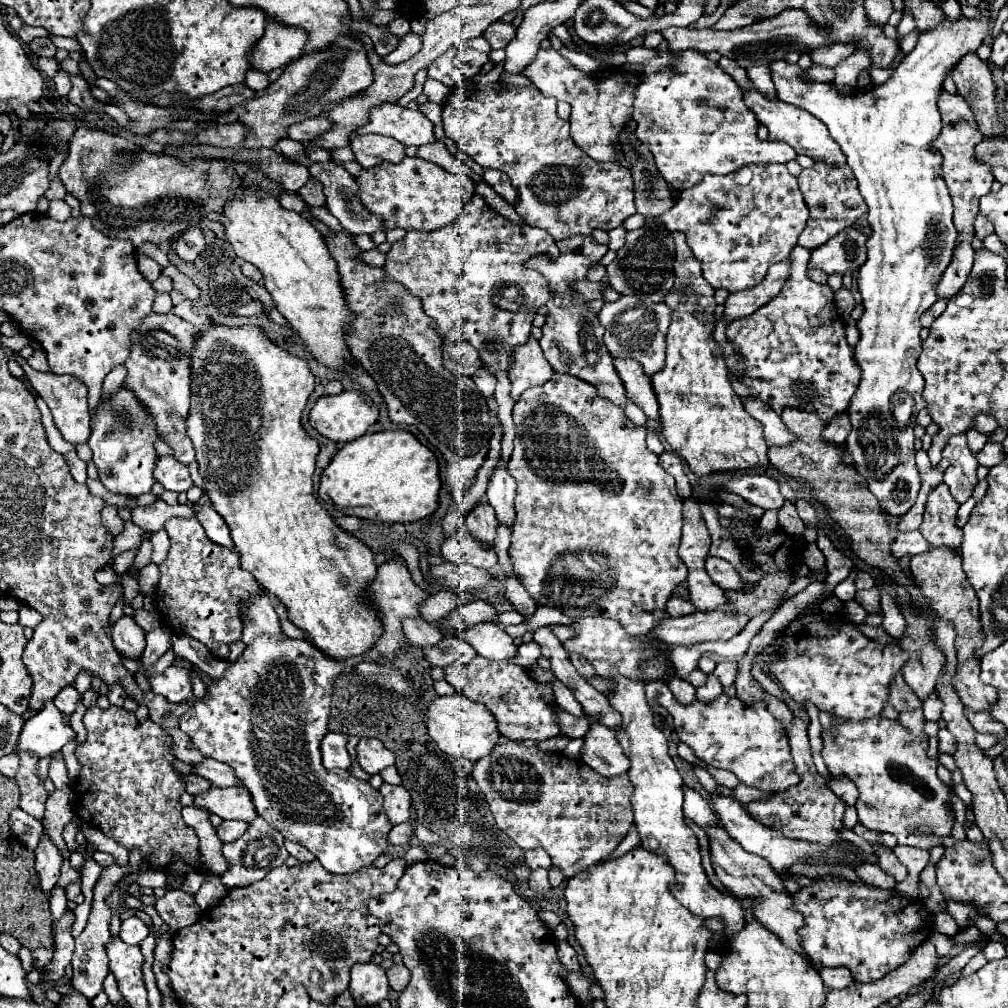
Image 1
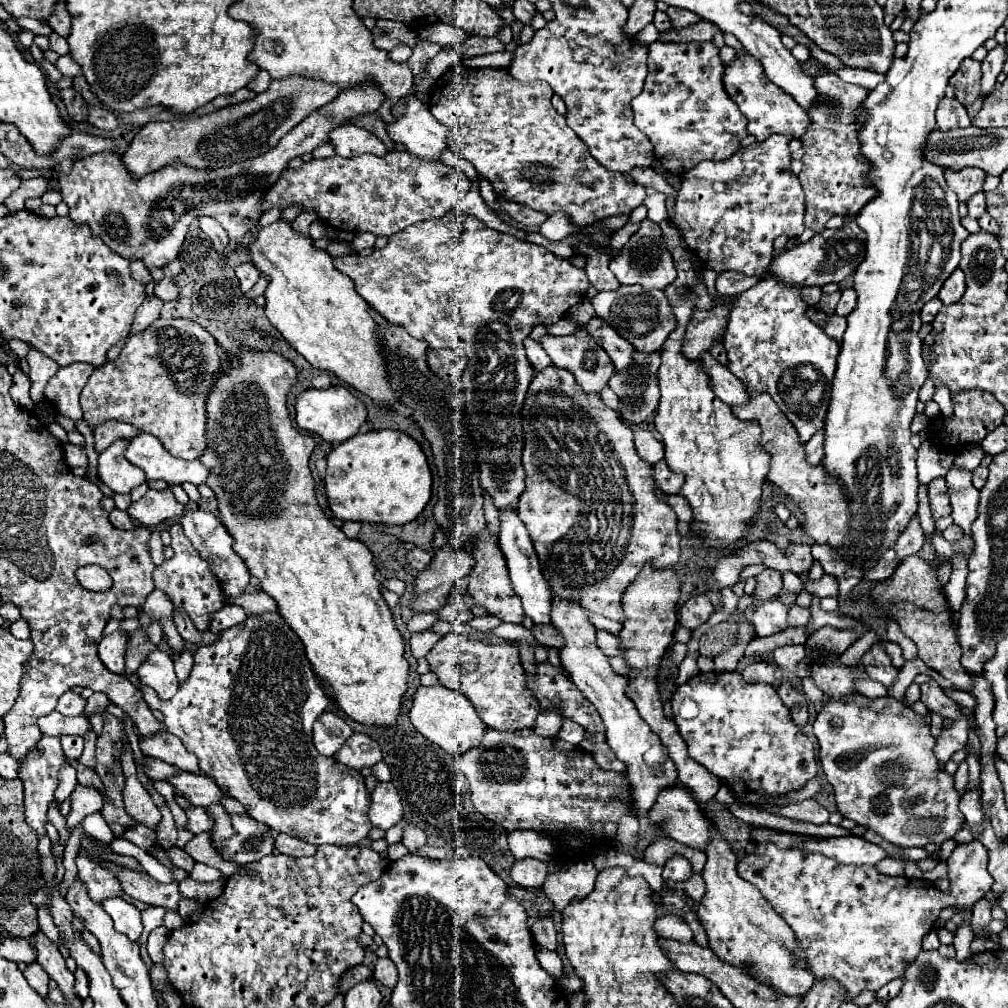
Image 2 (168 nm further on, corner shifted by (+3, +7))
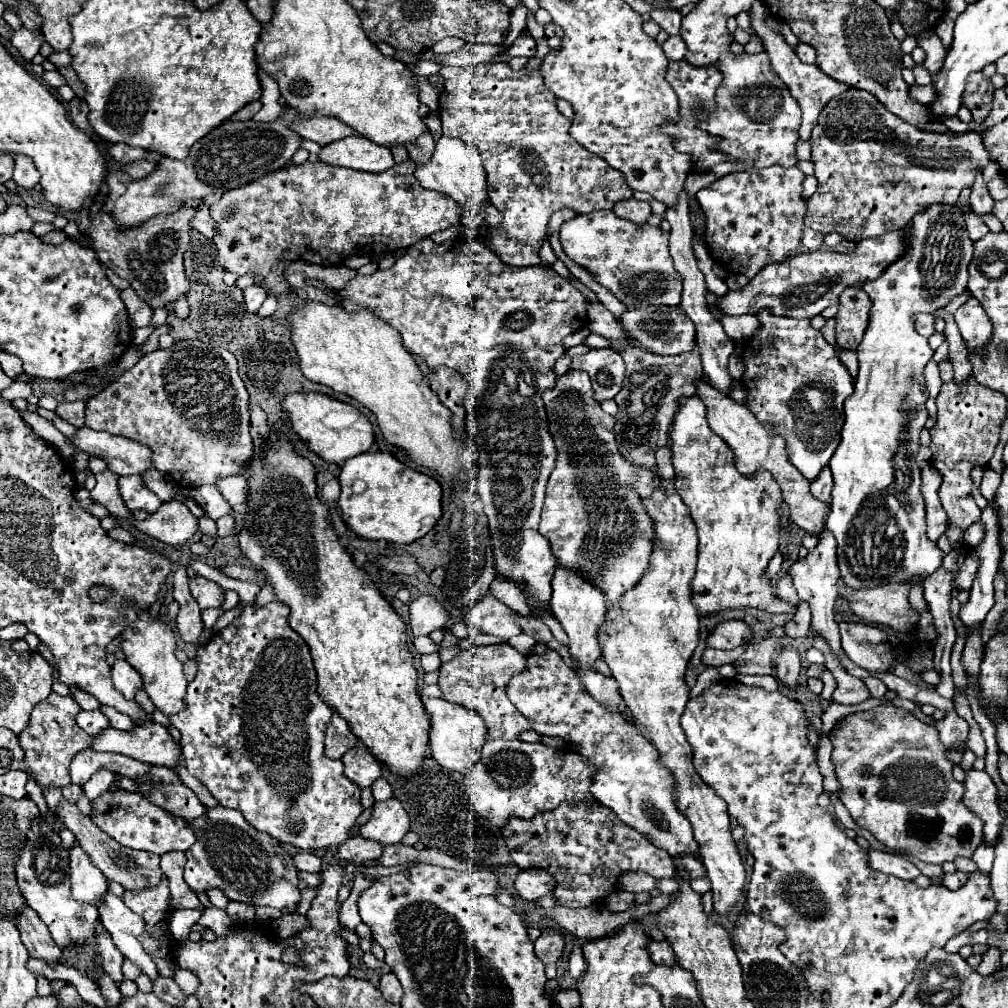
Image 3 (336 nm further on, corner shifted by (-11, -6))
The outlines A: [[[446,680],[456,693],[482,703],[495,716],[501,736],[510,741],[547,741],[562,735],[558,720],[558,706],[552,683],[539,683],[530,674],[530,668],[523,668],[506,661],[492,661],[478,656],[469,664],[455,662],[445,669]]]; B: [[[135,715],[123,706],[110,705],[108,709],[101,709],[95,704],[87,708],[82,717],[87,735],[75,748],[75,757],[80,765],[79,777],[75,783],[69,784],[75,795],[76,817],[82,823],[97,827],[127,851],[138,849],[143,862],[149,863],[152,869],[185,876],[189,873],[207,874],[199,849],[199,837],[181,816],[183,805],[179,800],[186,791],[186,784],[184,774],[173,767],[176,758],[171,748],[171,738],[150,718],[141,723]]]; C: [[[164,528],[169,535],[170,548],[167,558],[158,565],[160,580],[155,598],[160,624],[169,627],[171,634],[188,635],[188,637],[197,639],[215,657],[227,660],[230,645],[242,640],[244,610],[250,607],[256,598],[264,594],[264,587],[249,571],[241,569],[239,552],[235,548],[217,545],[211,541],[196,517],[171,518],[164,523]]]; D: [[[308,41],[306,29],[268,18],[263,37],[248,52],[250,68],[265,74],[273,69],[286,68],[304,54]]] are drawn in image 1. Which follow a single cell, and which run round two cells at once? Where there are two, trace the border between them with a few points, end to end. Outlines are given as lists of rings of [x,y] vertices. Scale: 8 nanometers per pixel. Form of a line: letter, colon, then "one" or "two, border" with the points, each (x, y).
A: one
B: one
C: one
D: one

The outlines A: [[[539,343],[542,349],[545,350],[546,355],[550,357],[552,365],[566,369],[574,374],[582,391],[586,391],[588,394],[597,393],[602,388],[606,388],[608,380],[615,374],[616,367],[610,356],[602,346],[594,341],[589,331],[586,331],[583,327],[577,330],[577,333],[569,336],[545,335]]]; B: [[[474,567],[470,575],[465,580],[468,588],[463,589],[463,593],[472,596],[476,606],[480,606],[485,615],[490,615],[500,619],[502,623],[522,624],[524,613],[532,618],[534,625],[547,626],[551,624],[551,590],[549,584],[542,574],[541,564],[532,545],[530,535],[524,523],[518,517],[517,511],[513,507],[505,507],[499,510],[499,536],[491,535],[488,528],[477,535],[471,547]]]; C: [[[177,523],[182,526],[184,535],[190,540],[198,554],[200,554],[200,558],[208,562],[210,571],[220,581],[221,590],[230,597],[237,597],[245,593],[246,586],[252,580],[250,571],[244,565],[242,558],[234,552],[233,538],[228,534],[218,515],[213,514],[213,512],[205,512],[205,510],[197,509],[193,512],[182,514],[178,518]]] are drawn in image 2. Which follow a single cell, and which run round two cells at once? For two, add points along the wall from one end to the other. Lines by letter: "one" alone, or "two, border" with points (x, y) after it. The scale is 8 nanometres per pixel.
A: one
B: two, border (497, 537), (497, 544), (505, 560), (510, 584), (513, 591), (519, 597), (525, 612)
C: one

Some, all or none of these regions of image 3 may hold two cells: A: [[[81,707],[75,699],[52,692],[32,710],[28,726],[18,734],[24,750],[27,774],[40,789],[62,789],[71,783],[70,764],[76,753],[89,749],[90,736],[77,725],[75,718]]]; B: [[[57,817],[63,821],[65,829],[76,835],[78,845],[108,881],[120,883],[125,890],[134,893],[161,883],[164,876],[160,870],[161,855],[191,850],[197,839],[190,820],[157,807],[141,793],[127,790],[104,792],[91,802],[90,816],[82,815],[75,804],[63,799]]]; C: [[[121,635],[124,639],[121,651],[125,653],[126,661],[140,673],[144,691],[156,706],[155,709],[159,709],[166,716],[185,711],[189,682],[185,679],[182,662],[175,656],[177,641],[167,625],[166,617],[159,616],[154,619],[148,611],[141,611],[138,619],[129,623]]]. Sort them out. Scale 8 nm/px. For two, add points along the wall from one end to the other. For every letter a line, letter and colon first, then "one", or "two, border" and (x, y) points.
A: one
B: two, border (90, 816), (90, 819), (101, 830), (121, 844), (130, 848), (148, 850), (160, 855)
C: one

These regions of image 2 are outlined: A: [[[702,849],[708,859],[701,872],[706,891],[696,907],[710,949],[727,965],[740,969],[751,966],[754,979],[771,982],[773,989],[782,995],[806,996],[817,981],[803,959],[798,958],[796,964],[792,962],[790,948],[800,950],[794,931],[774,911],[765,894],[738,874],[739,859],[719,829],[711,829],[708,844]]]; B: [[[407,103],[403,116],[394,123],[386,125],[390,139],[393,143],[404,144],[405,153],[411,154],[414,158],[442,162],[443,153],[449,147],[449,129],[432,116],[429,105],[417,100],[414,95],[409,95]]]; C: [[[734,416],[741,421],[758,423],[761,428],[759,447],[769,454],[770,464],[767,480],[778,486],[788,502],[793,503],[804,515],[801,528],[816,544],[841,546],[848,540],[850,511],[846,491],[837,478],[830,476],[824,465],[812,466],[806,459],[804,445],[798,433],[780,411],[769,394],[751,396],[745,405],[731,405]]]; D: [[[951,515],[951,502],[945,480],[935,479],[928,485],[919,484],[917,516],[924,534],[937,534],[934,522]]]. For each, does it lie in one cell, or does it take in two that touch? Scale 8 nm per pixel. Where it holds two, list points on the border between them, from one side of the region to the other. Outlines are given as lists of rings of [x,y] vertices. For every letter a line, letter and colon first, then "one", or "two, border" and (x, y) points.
A: one
B: one
C: one
D: two, border (927, 485), (928, 502), (931, 515), (935, 520)

